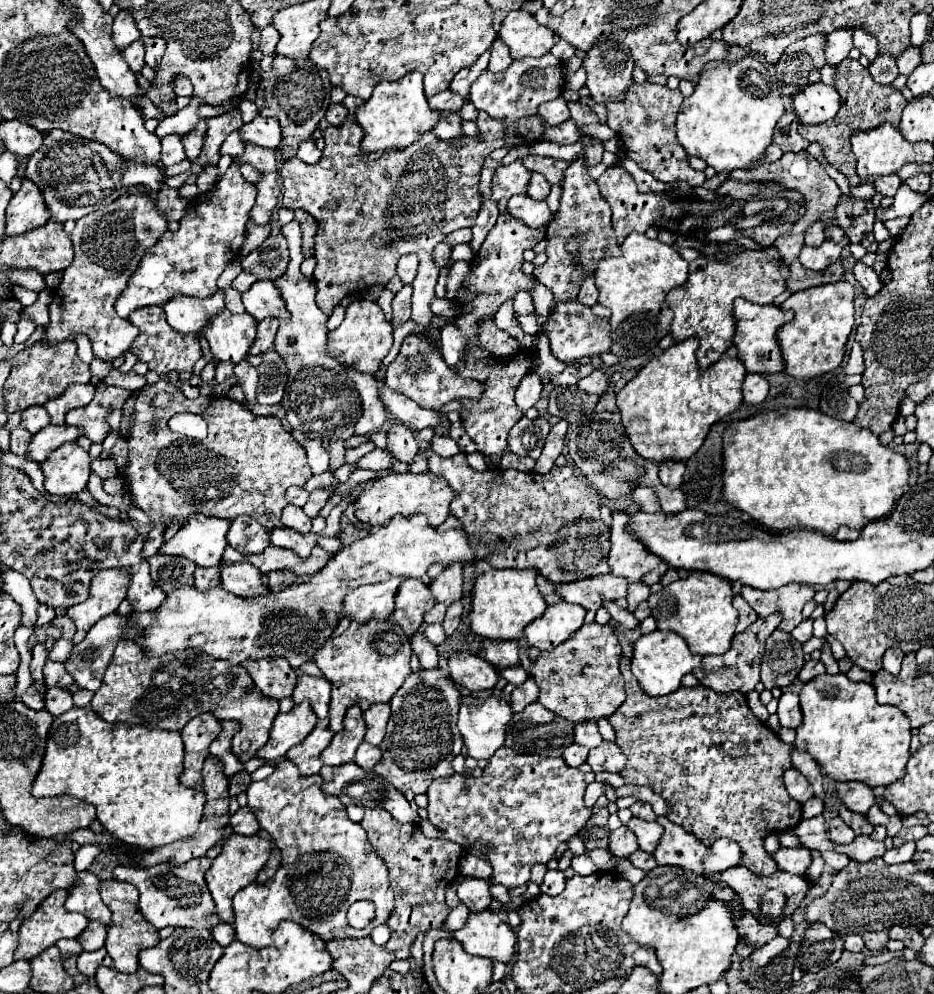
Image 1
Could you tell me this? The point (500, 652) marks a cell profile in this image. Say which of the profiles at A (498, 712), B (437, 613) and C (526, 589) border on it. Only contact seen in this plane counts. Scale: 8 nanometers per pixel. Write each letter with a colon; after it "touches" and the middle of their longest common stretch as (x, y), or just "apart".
A: apart
B: apart
C: touches (500, 640)

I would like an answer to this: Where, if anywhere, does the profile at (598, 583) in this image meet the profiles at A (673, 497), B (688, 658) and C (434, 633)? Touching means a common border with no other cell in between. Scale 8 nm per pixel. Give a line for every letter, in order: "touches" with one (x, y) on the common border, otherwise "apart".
A: apart
B: apart
C: apart

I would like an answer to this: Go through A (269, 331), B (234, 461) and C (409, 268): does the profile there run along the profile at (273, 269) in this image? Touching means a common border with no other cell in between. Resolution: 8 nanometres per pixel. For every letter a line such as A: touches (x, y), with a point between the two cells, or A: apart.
A: apart
B: apart
C: apart

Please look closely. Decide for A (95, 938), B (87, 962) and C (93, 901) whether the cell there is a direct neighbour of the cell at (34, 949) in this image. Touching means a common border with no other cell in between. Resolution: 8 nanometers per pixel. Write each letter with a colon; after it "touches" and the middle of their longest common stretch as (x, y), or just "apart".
A: touches (83, 929)
B: apart
C: touches (74, 911)

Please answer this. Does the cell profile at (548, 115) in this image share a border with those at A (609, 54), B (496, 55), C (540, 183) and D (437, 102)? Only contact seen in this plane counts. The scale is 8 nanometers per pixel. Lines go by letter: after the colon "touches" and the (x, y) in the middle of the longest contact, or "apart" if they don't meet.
A: apart
B: apart
C: apart
D: apart

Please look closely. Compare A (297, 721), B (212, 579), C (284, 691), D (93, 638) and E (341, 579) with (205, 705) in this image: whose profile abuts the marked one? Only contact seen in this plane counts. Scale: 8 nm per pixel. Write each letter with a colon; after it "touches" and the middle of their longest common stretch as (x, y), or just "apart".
A: touches (268, 735)
B: apart
C: touches (257, 686)
D: touches (111, 659)
E: touches (189, 648)

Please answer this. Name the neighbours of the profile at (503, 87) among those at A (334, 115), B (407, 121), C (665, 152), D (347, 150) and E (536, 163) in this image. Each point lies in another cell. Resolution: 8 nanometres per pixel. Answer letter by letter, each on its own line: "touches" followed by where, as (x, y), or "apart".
A: apart
B: apart
C: apart
D: touches (506, 119)
E: apart

